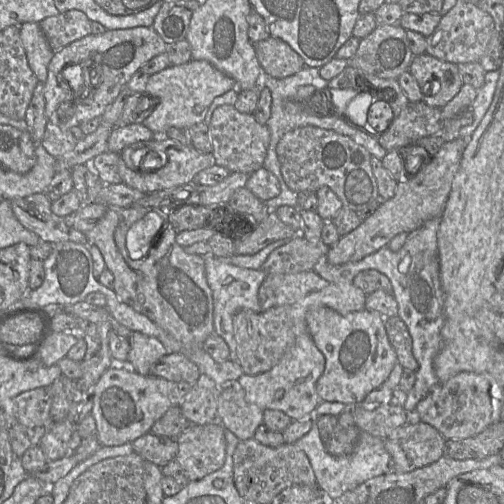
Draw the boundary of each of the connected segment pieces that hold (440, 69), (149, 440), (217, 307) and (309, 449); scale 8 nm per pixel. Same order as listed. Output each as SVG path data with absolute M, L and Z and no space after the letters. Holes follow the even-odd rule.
M427 53L413 57L409 72L420 86L423 102L435 108L443 108L464 84L456 64L441 61ZM434 80L440 83L440 89L432 95L430 85Z
M148 432L132 442L134 451L145 461L150 461L159 467L175 459L178 445L175 438L158 436Z
M213 255L204 258L205 275L213 297L213 326L214 333L227 343L230 350L229 360L237 361L236 340L233 333L233 317L241 309L250 309L254 312L262 311L258 290L267 274L263 269L248 269L235 266L228 259L220 259Z
M313 423L309 432L294 444L307 455L315 474L317 486L327 500L336 499L367 480L392 471L392 459L385 449L384 439L372 436L365 431L359 432L353 451L347 455L335 456L326 451L316 423Z

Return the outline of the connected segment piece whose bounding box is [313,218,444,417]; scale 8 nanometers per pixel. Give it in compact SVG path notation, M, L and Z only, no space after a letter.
M440 218L428 220L420 228L407 233L407 238L399 251L391 251L387 246L357 262L332 265L326 256L316 262L313 270L323 279L336 284L353 284L354 277L363 270L374 269L384 274L391 282L393 296L398 303L398 317L405 323L412 338L412 353L418 362L414 386L407 392L404 409L413 417L416 405L427 393L438 385L434 371L434 358L441 348L441 329L444 325L443 293L440 282L440 265L437 232Z

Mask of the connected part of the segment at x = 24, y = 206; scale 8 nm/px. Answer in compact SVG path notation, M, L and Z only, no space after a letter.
M44 193L13 198L10 203L17 220L41 241L51 244L64 241L87 244L84 233L68 226L63 217L51 211L52 201Z

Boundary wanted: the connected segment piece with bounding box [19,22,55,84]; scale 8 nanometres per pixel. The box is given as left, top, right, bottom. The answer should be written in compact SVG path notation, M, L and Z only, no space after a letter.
M24 23L19 26L19 31L29 67L38 82L44 84L48 76L48 66L55 51L49 45L39 23Z

